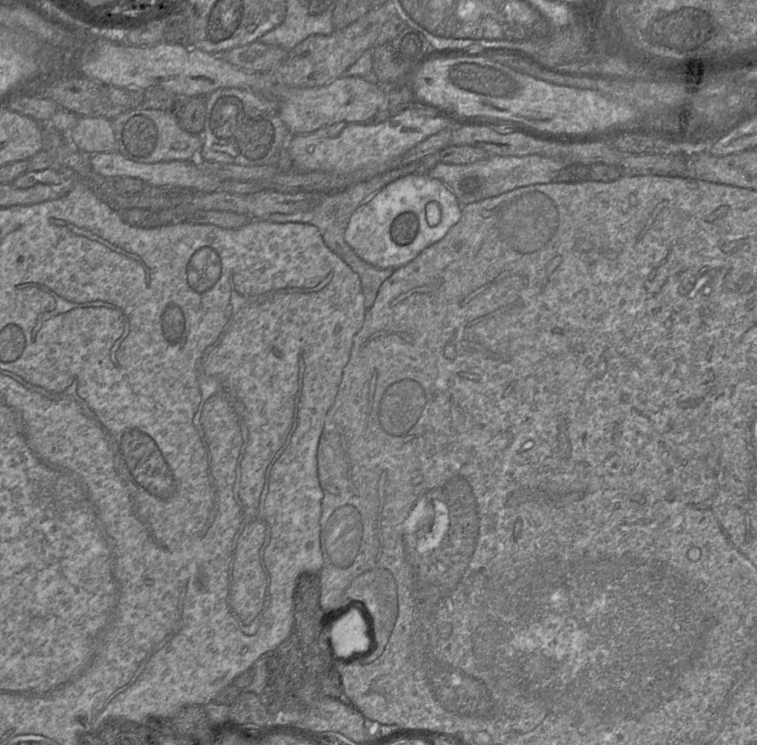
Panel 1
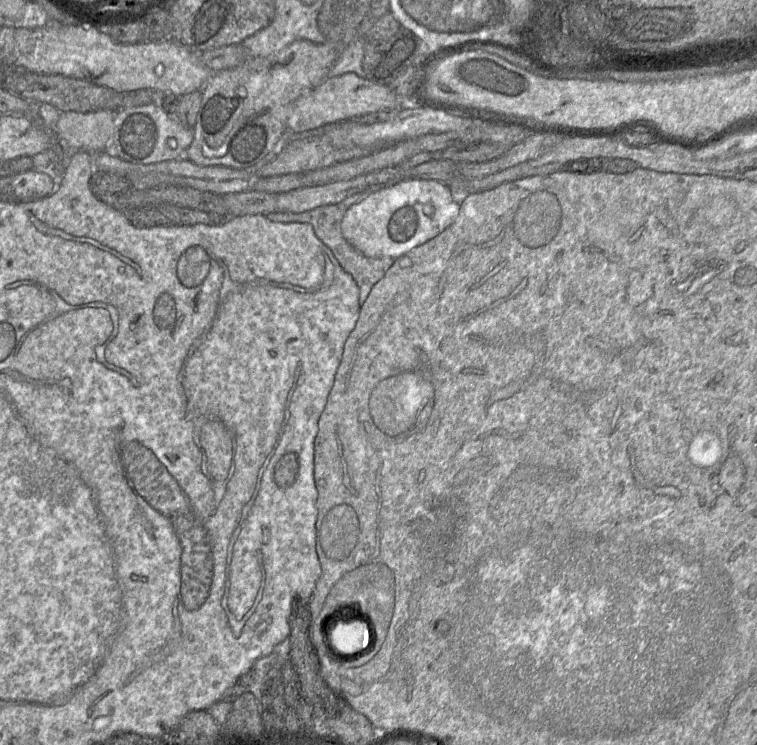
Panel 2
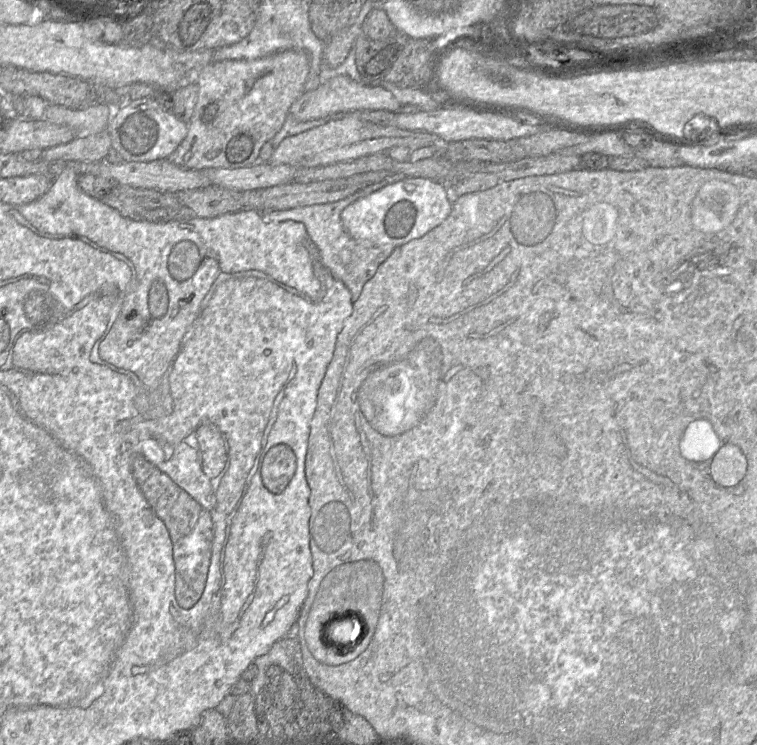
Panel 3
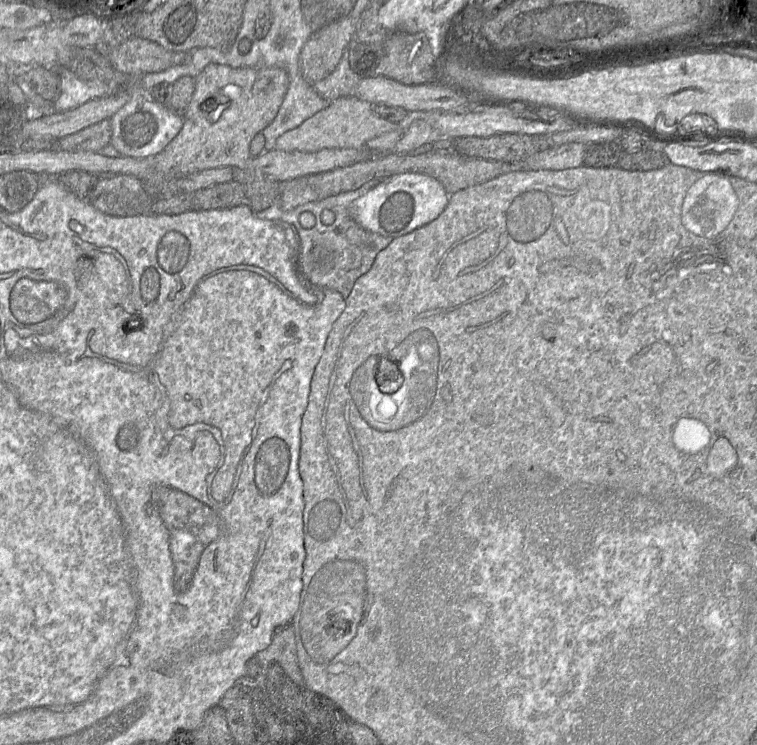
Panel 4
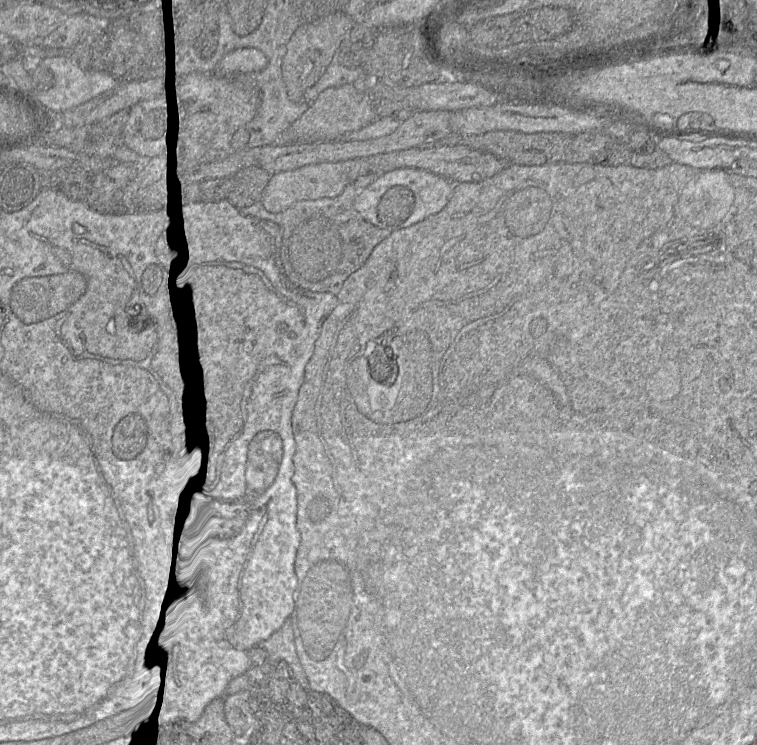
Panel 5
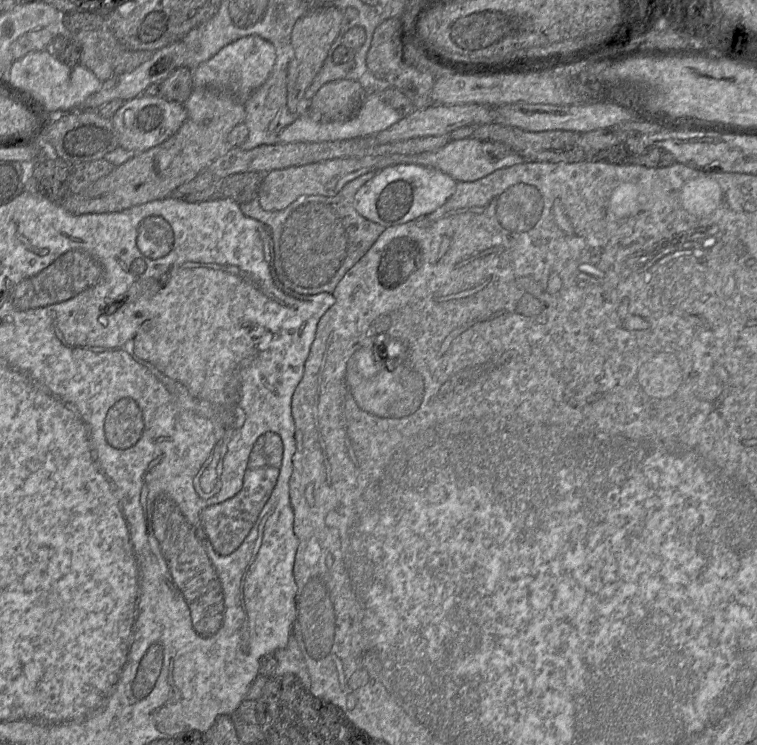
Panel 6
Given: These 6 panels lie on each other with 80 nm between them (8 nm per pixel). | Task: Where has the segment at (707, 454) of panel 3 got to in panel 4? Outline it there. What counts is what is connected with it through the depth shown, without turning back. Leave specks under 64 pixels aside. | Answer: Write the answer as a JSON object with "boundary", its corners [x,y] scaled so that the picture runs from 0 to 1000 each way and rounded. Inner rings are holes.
{"boundary":[[[902,561],[894,566],[888,589],[893,604],[908,609],[933,600],[938,595],[939,580],[927,564]]]}

